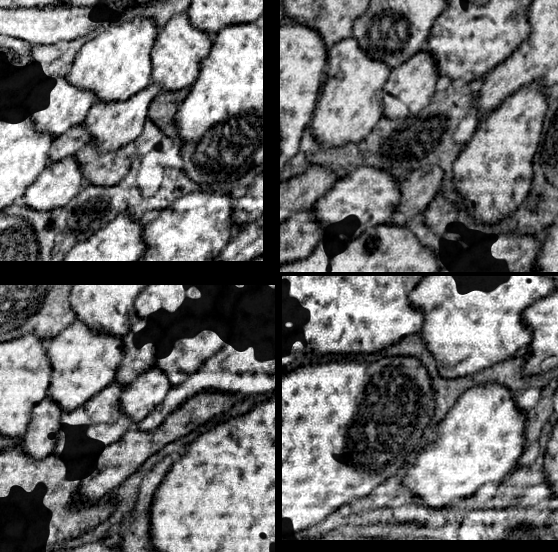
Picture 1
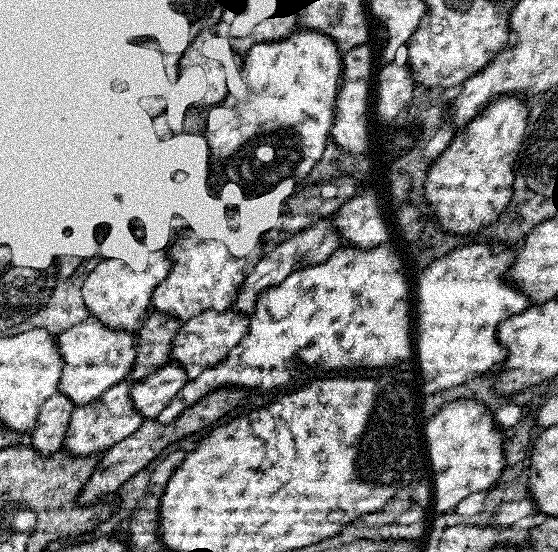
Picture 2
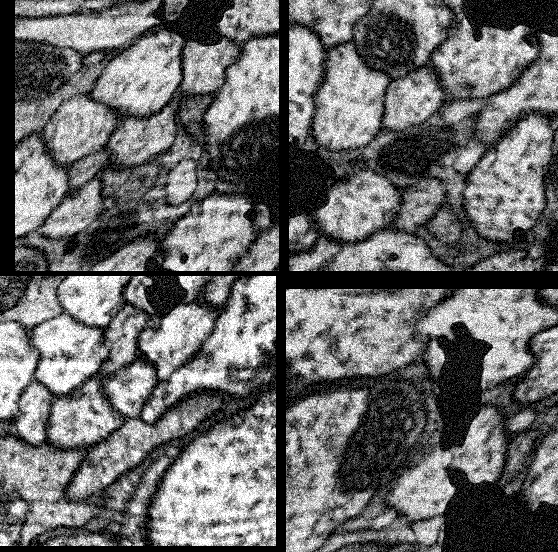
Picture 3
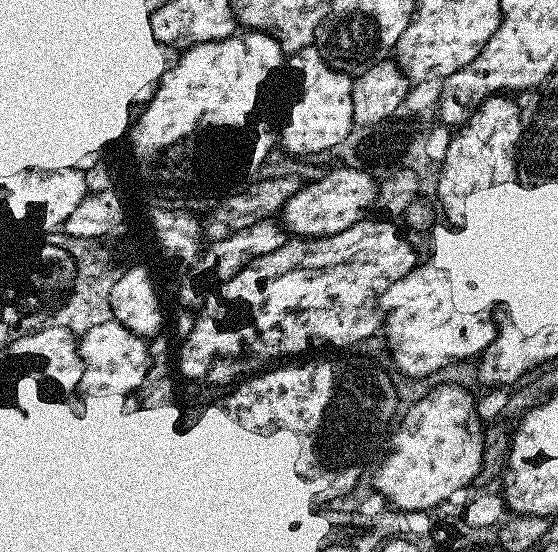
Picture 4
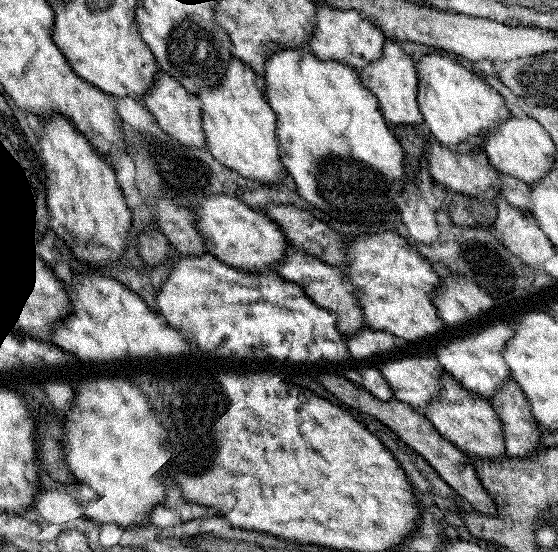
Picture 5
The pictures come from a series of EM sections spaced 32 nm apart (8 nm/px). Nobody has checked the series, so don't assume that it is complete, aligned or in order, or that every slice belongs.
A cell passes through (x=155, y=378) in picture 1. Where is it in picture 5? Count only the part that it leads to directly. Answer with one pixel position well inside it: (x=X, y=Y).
(x=413, y=381)

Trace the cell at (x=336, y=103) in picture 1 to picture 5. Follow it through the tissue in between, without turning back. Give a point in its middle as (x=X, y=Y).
(x=241, y=130)

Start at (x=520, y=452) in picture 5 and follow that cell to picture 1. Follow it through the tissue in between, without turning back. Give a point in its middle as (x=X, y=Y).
(x=38, y=443)

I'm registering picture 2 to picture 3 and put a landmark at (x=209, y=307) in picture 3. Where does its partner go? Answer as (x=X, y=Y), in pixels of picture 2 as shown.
(x=236, y=318)

